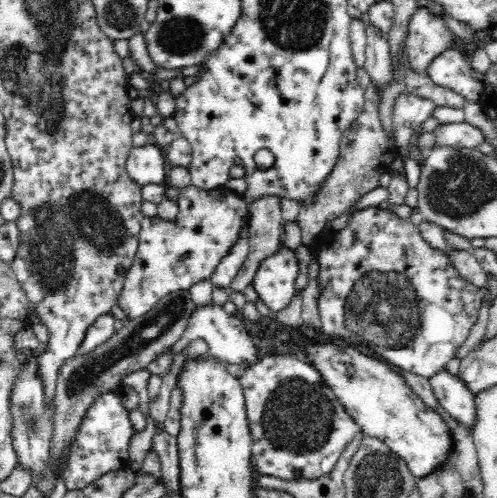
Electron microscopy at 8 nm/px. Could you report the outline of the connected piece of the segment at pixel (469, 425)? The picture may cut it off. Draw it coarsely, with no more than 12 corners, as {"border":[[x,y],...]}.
{"border":[[446,369],[429,378],[444,410],[471,434],[474,393]]}

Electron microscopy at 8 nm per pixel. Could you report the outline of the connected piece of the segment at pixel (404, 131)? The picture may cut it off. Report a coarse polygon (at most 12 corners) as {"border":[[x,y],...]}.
{"border":[[404,92],[394,102],[392,137],[407,156],[416,128],[436,105]]}

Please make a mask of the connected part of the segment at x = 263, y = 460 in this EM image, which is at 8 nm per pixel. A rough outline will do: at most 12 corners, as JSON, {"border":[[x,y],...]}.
{"border":[[300,356],[242,371],[253,464],[282,482],[334,470],[360,432]]}

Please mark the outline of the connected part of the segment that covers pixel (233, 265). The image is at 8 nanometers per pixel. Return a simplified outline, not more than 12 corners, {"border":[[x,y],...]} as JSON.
{"border":[[249,230],[217,264],[209,278],[229,290],[248,256]]}

